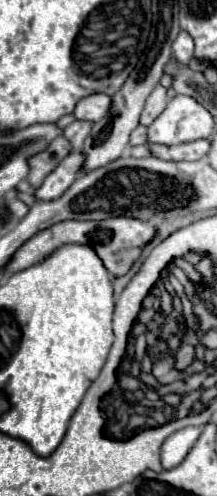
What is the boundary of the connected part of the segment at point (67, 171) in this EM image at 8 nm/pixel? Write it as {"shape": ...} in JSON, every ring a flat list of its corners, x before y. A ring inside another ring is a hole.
{"shape":[[72,152,68,158,64,158,64,162,60,162,60,166,56,166,56,170,52,170,52,174,48,174,48,178,42,182,42,186,38,186,34,190,36,200,60,198,60,194,64,194,64,190,68,190,68,186,76,180,78,170,82,168,82,160,84,160,84,156,80,152]]}

